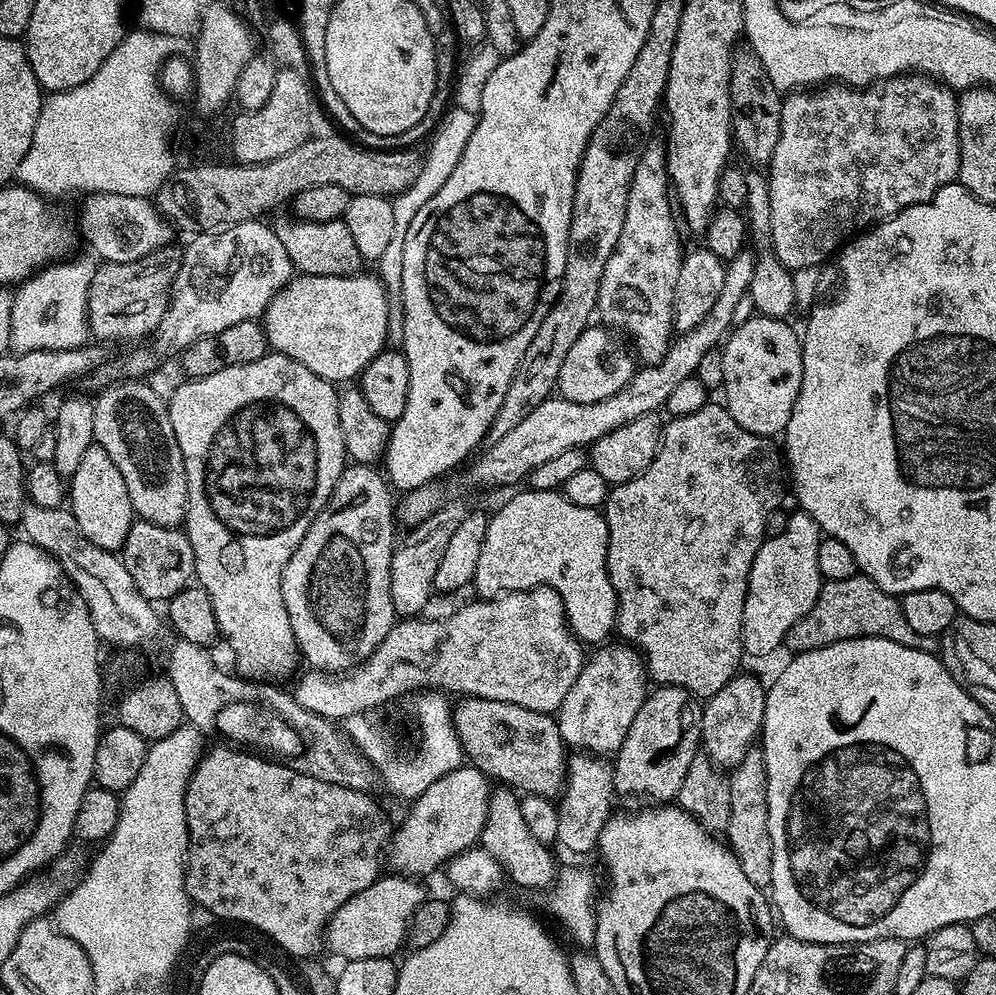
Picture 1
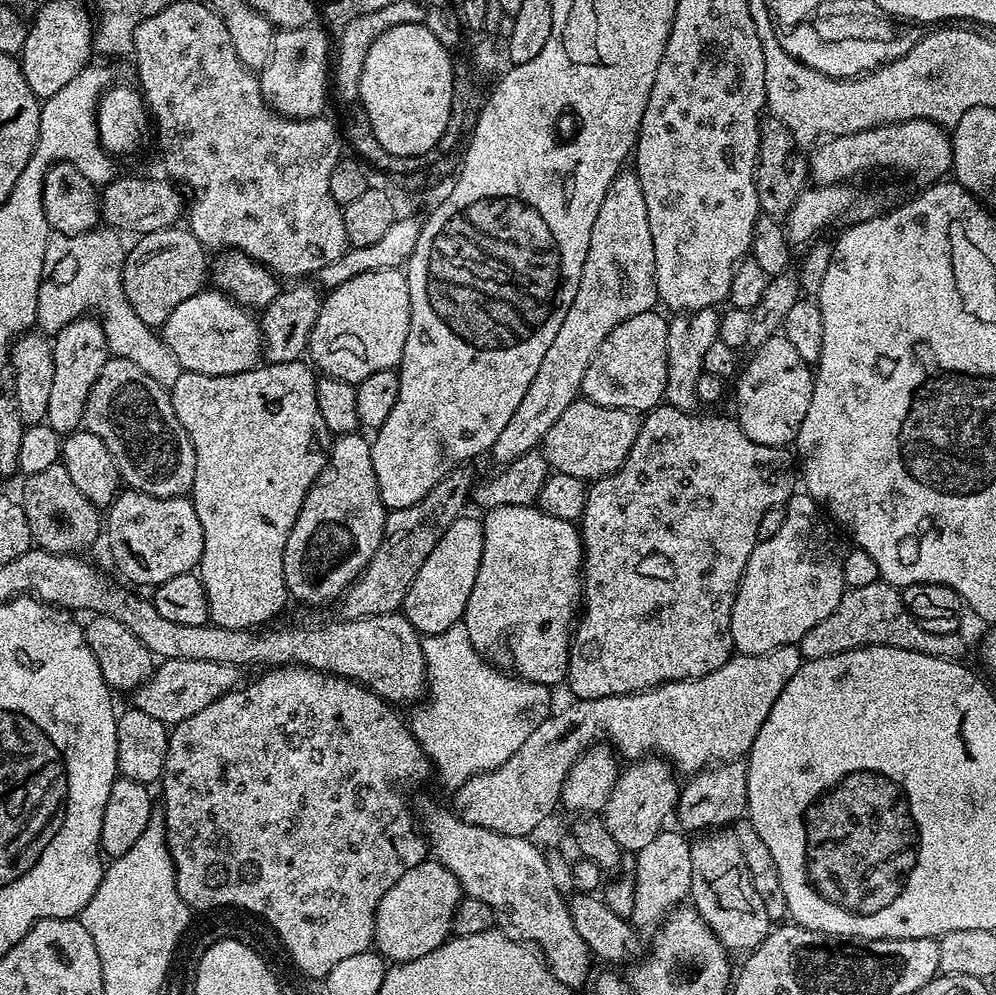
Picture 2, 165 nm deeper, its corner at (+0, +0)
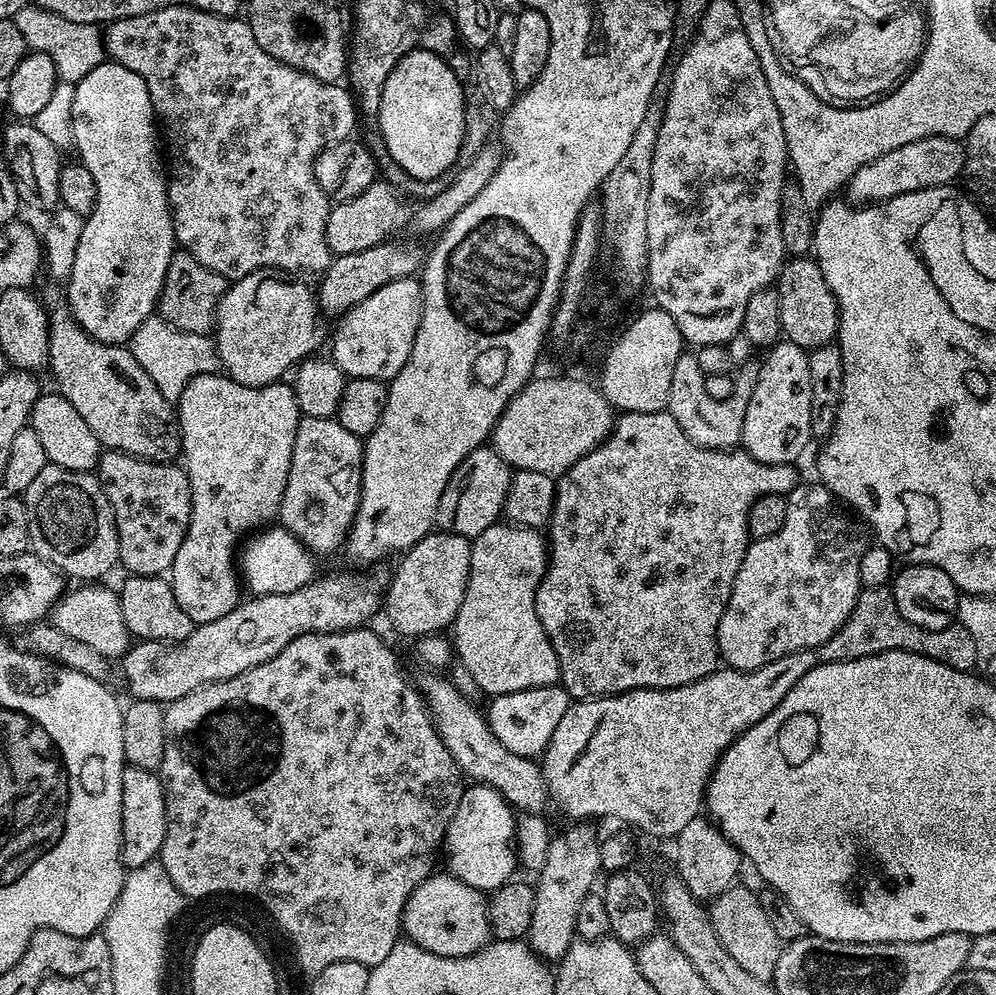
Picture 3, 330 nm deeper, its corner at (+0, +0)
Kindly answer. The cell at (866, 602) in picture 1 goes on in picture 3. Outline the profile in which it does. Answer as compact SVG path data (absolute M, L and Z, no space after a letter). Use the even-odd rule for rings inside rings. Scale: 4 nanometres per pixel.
M891 587L863 589L843 626L818 650L823 663L850 662L854 658L866 658L870 654L882 654L886 650L902 650L910 654L922 654L922 658L934 658L954 670L972 672L980 660L980 646L974 642L974 634L961 624L951 624L942 630L926 630L906 622L898 614L898 606L892 597Z

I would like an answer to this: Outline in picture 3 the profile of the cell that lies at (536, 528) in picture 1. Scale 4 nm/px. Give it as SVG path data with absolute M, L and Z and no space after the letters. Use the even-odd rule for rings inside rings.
M497 522L489 526L486 530L482 530L482 534L478 534L472 540L472 553L470 554L470 574L468 575L468 585L466 586L466 594L462 598L462 606L456 615L454 625L454 652L458 657L458 664L465 667L469 671L470 677L473 678L475 687L481 692L488 692L489 697L501 696L502 694L514 694L522 690L530 690L531 688L541 688L542 686L550 686L557 683L560 678L560 663L558 662L558 654L554 650L554 646L550 642L550 638L546 634L546 630L542 630L542 622L538 618L538 610L536 609L536 591L542 582L544 572L548 568L548 554L550 545L543 535L535 528L523 528L520 524L511 522Z

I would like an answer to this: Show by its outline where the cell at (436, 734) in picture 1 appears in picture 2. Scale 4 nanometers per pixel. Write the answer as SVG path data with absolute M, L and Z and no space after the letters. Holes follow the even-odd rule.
M463 621L441 634L425 637L421 644L426 658L426 698L412 714L408 725L423 746L429 763L441 782L455 790L471 777L497 769L522 746L535 725L551 715L551 687L496 672L473 648Z

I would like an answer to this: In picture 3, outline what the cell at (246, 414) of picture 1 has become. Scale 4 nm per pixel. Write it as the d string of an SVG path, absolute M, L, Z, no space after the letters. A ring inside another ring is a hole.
M207 372L188 382L186 390L182 390L180 395L180 446L183 459L188 459L186 471L192 491L192 517L186 538L182 546L178 546L178 554L174 554L170 583L174 598L178 598L178 606L182 606L186 614L190 614L193 625L223 618L241 603L242 580L238 575L238 549L245 537L277 519L282 494L286 490L286 478L290 474L290 460L294 454L298 426L302 419L296 401L296 389L291 383L284 383L251 388L242 386L227 374Z

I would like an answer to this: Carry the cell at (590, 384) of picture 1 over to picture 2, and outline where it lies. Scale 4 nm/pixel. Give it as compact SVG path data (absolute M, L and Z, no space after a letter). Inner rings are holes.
M659 311L634 314L626 322L614 326L606 334L606 342L598 346L598 354L586 366L586 378L582 378L580 387L583 399L607 408L631 408L637 414L647 414L665 399L667 382L667 328L669 321L658 314Z

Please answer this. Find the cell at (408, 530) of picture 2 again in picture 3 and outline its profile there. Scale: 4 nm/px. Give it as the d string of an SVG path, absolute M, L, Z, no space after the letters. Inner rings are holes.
M372 572L369 576L364 576L361 580L355 580L352 576L326 576L323 578L317 578L311 581L311 583L307 584L306 586L302 586L298 590L294 590L290 594L270 594L269 596L252 596L251 598L245 599L243 602L237 604L234 610L230 610L230 614L226 614L223 618L214 618L214 622L206 622L205 624L197 624L193 627L192 632L184 639L184 640L177 640L175 642L161 642L158 640L141 640L139 642L133 643L131 647L129 647L127 654L122 657L122 664L124 664L124 684L128 687L129 697L132 700L155 700L157 702L171 702L177 700L178 698L182 698L186 694L190 694L194 691L195 688L204 688L207 684L213 684L214 682L218 682L219 680L225 680L226 678L234 678L238 674L242 674L246 670L250 670L254 666L262 666L262 662L270 662L270 658L274 658L274 654L282 654L282 650L286 650L286 646L290 642L294 642L294 638L302 638L302 634L310 634L311 632L345 632L346 630L350 630L351 628L362 628L365 627L369 623L368 619L371 618L372 615L375 614L376 611L381 611L382 608L382 597L385 595L386 592L386 584L385 581L380 581L380 576L376 572Z

